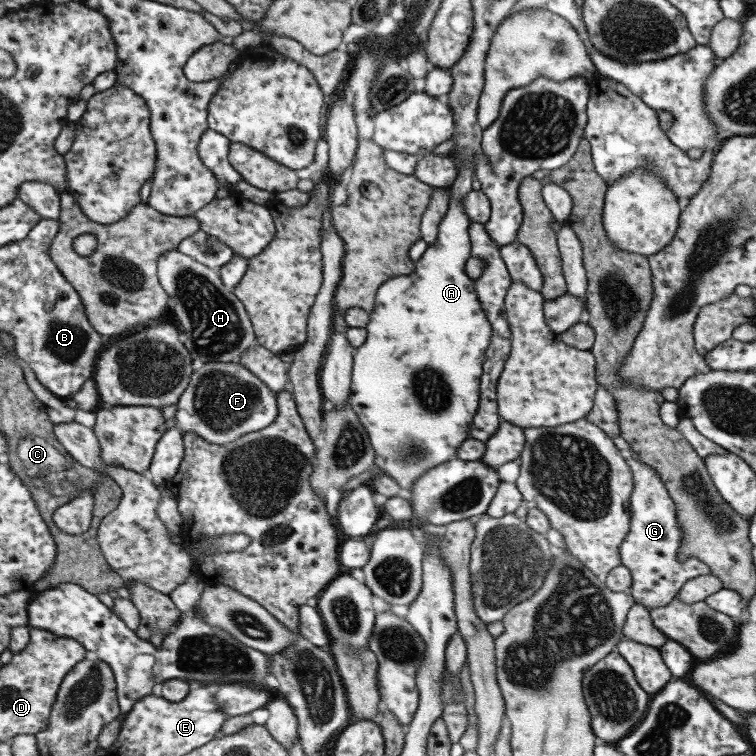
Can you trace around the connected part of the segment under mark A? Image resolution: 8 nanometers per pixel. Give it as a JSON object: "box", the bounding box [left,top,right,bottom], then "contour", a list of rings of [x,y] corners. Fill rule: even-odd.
{"box":[348,150,491,492],"contour":[[[460,150],[458,155],[460,156],[462,164],[460,164],[459,171],[456,173],[455,180],[449,187],[448,209],[445,211],[443,218],[439,221],[435,243],[423,247],[419,260],[415,260],[414,262],[413,273],[406,276],[389,278],[389,280],[383,282],[383,284],[379,286],[377,292],[375,292],[373,309],[368,313],[369,320],[367,324],[363,326],[366,330],[366,339],[363,341],[363,344],[360,344],[354,349],[352,354],[348,405],[357,415],[358,421],[365,427],[370,445],[375,451],[374,471],[390,476],[402,489],[408,490],[409,492],[412,482],[417,480],[420,474],[423,474],[426,470],[442,462],[449,462],[451,458],[455,458],[456,448],[463,440],[469,437],[468,430],[471,426],[471,418],[474,417],[478,405],[478,386],[479,378],[482,374],[482,362],[484,361],[484,354],[491,338],[490,324],[487,322],[483,311],[481,311],[481,305],[479,305],[477,295],[475,295],[474,280],[469,279],[467,275],[465,275],[465,271],[463,271],[465,262],[470,258],[471,252],[470,242],[467,236],[470,218],[463,210],[462,198],[464,194],[467,194],[471,190],[471,182],[473,182],[476,170],[475,162],[481,162],[481,160],[472,158],[472,152],[470,152],[470,150]]]}

